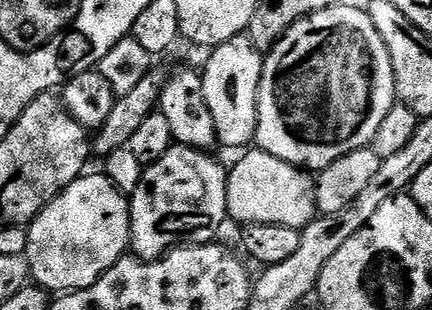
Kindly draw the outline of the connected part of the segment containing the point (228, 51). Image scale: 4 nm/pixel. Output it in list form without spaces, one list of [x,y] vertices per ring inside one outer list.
[[[236,38],[225,42],[210,53],[207,65],[201,68],[205,86],[205,102],[217,126],[217,138],[222,147],[243,150],[255,139],[257,130],[257,94],[263,73],[264,53],[251,45],[250,39]]]

